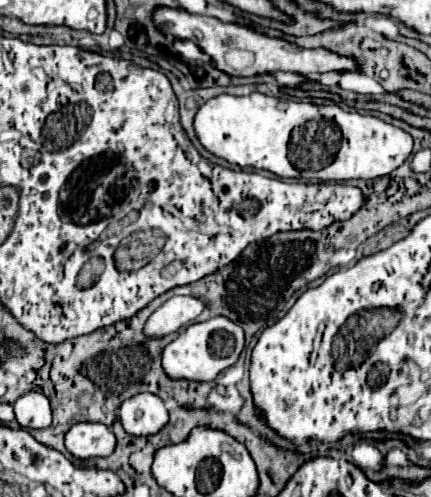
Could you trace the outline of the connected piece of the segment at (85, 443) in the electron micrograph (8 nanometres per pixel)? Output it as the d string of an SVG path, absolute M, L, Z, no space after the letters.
M76 423L66 433L66 449L76 459L88 459L88 457L106 457L114 451L116 437L110 427L104 423Z

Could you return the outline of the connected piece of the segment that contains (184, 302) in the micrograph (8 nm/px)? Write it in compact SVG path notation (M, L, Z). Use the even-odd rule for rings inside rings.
M182 295L172 297L150 315L146 323L146 333L152 337L174 333L182 325L194 321L204 309L206 305L198 297L182 297Z

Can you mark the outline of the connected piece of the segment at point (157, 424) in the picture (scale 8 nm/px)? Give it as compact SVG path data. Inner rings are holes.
M138 393L120 405L122 427L130 435L154 435L168 423L164 401L154 393Z

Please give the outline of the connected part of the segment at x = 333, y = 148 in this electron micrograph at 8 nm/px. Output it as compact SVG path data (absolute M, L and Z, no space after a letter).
M258 91L246 97L234 97L224 93L206 101L194 117L194 129L204 149L216 157L226 159L228 163L240 167L266 169L270 173L276 173L278 177L304 177L320 181L374 179L388 175L408 159L414 145L410 133L390 123L384 123L378 117L362 115L358 111L348 113L338 105L314 105L304 101L268 97Z

